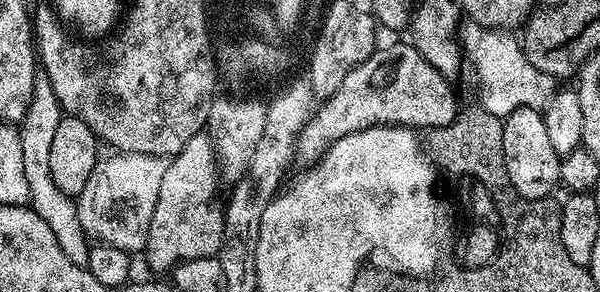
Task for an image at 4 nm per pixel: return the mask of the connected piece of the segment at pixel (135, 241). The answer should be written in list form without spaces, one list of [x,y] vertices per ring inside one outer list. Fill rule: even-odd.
[[[115,152],[114,157],[103,156],[96,163],[88,184],[76,198],[80,223],[86,236],[108,247],[119,248],[131,255],[145,250],[148,231],[152,227],[152,211],[160,199],[160,183],[169,160],[156,155]]]

